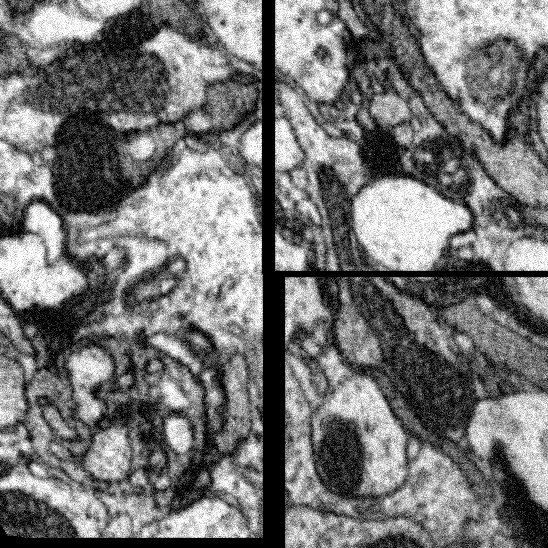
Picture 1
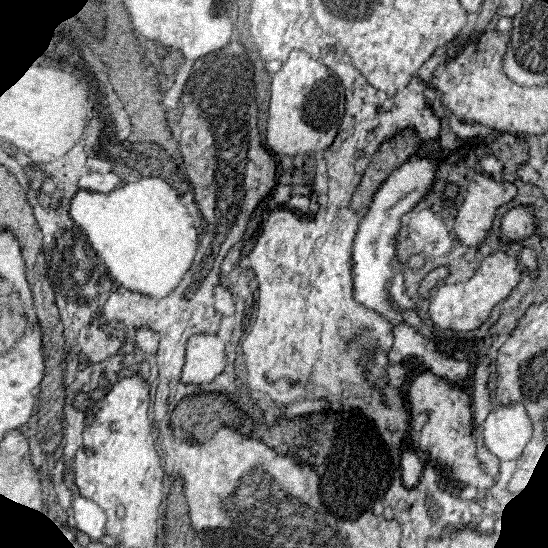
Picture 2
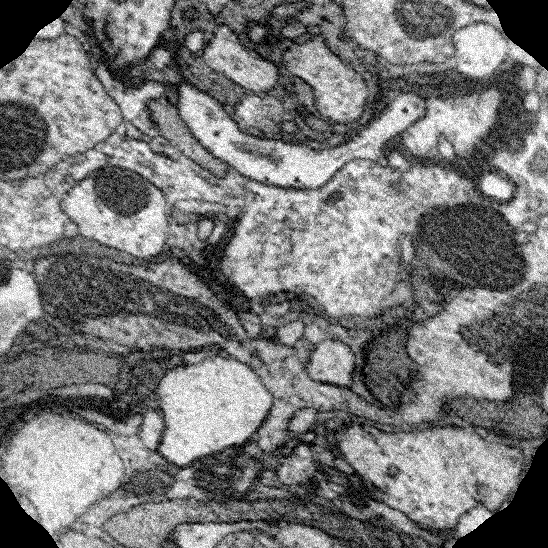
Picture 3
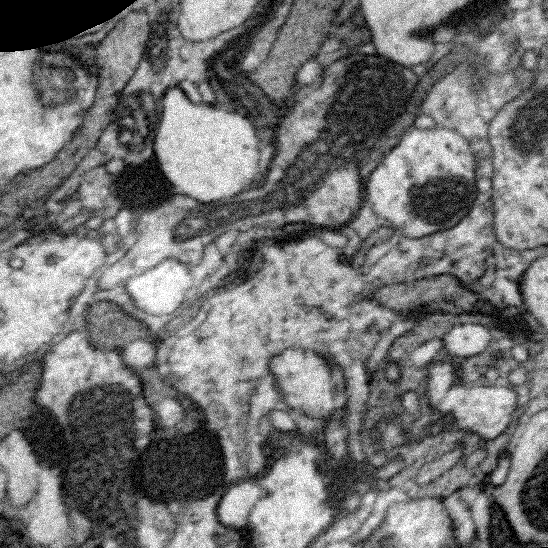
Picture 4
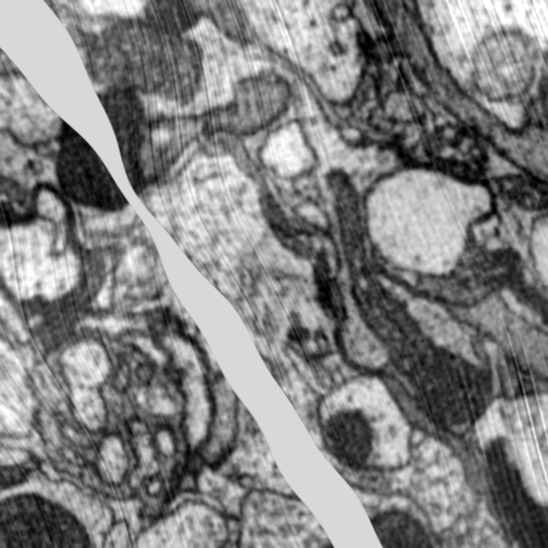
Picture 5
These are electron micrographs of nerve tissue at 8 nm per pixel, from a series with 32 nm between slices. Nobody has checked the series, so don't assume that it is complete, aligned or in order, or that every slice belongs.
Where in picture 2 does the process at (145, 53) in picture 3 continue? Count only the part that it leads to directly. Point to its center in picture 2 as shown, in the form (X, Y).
(475, 85)

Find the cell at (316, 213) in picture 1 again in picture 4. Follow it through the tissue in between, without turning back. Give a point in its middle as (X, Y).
(224, 243)

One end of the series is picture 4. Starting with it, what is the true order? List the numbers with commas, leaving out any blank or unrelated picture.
4, 1, 5, 2, 3

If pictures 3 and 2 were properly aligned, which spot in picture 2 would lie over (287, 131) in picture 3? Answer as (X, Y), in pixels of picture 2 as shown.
(411, 261)

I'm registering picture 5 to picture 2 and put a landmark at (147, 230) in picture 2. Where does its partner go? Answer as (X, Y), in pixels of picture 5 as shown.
(419, 223)

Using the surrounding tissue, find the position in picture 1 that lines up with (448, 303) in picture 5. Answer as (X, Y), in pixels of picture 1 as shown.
(429, 304)

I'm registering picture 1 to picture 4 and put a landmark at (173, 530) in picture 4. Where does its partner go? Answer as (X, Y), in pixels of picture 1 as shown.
(26, 149)

